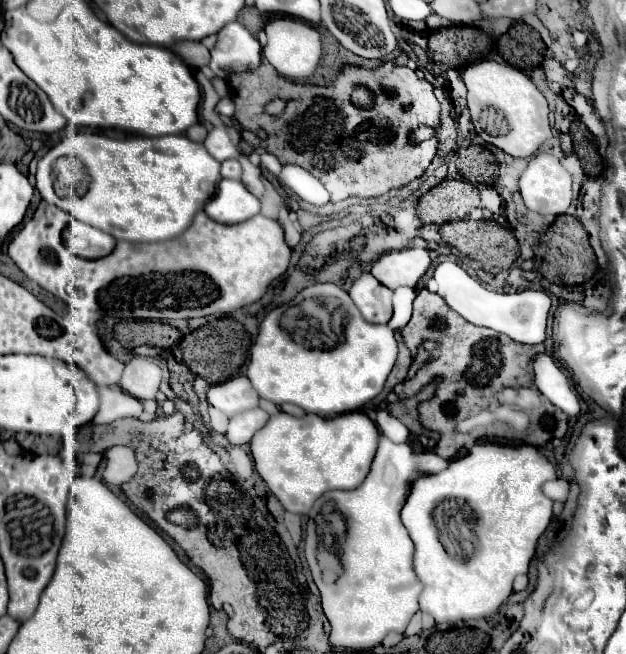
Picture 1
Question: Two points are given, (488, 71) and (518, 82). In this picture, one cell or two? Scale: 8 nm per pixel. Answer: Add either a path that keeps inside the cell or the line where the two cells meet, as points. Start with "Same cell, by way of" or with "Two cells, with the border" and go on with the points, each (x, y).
Same cell, by way of (503, 75)

